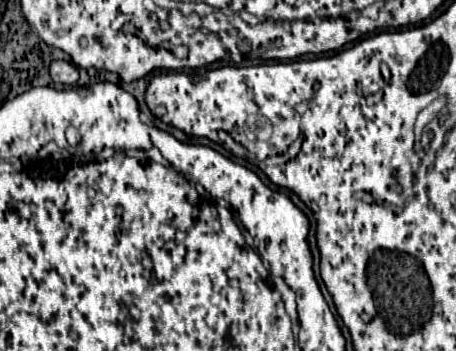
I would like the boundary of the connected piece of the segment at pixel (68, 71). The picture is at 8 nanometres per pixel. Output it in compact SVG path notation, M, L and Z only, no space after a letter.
M54 60L50 64L50 76L58 84L76 84L78 82L78 68L66 60Z

